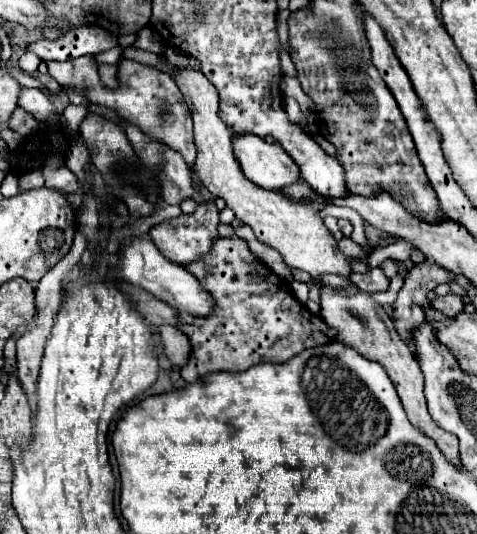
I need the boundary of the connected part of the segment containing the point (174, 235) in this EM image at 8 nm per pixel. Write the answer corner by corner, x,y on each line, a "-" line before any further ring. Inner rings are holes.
214,201
200,203
194,215
184,215
184,213
182,213
182,215
176,217
176,219
162,221
162,223
154,225
154,227
150,229
150,237
152,237
154,245
160,249
160,253
162,253
168,261
186,267
188,263
196,261
196,259
200,259
200,257
204,257
204,255
208,255
208,253
212,251
214,239
220,237
220,235
218,235
218,223
220,223
220,221
218,221
218,215
220,215
220,213
218,213

